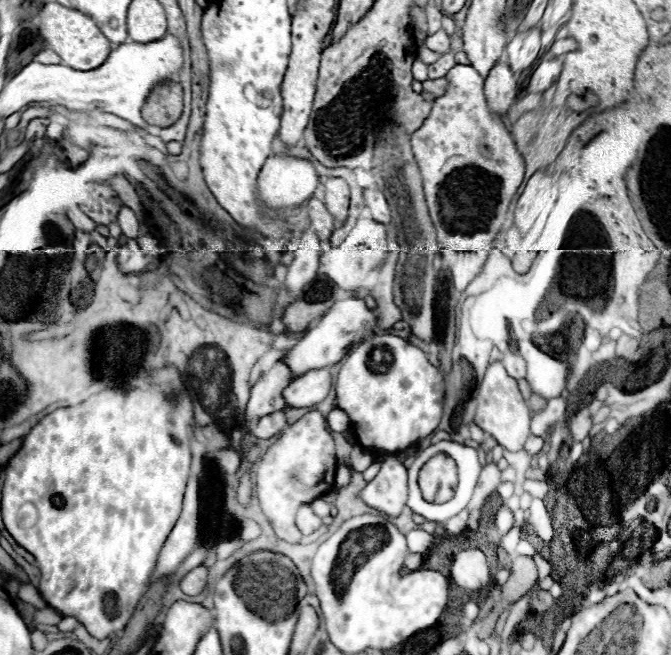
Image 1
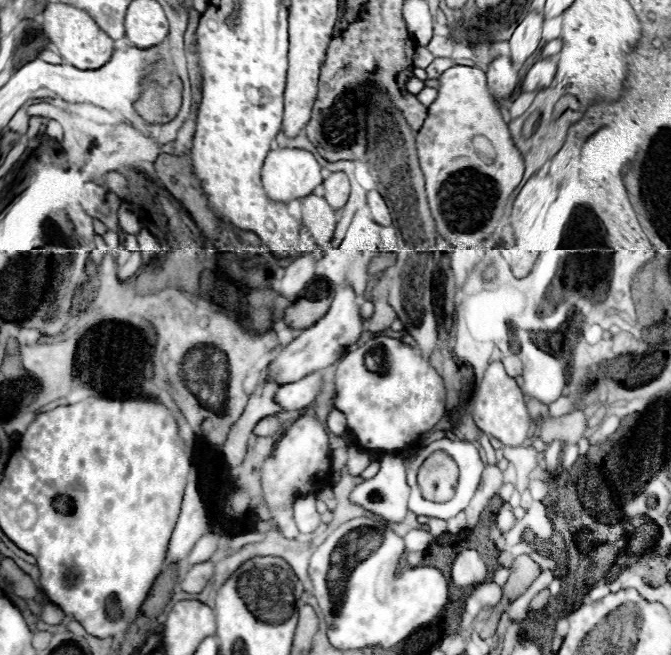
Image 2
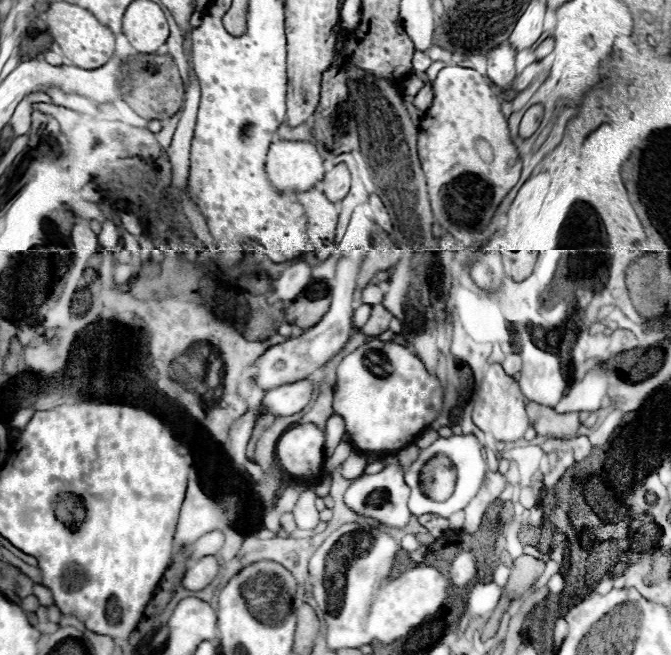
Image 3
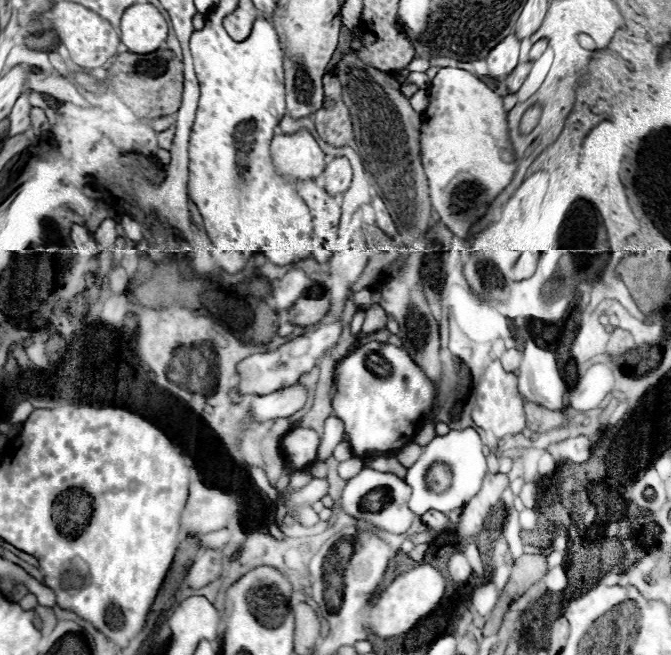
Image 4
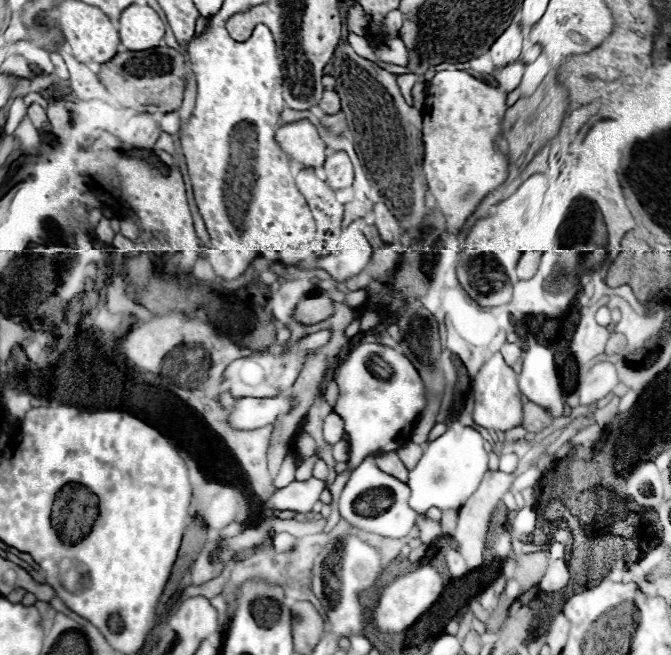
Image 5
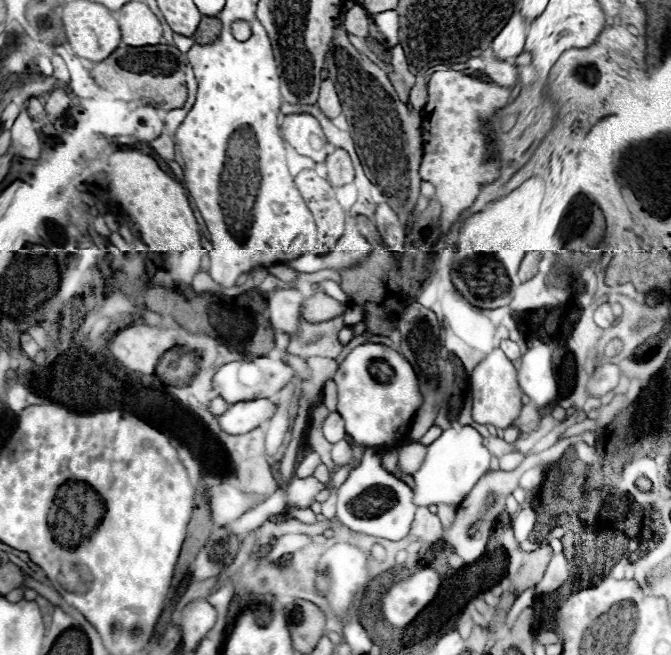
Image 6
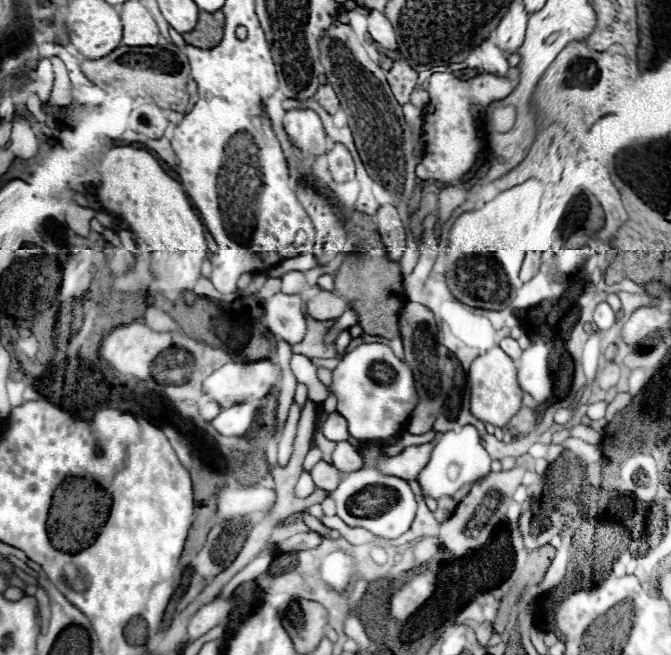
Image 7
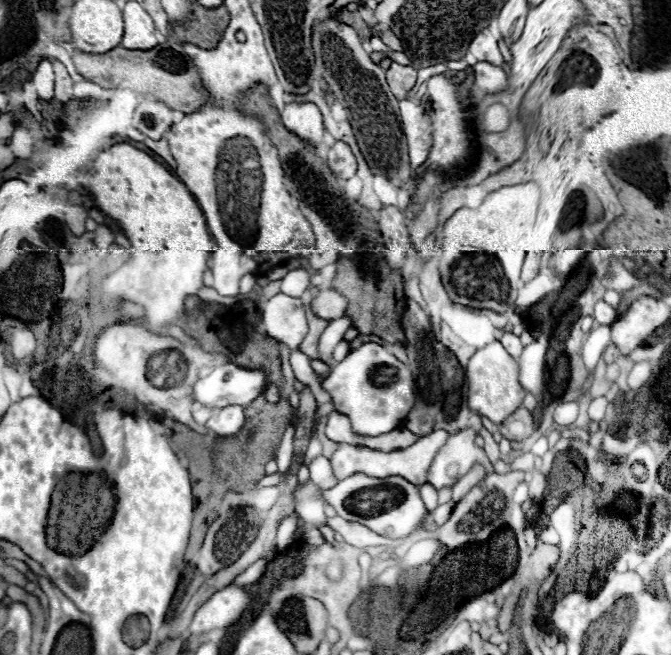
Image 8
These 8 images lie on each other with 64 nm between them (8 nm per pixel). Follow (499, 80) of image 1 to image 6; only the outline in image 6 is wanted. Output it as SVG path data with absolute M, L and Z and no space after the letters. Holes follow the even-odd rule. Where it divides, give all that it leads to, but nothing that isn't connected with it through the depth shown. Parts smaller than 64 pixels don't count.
M514 10L514 14L508 18L506 26L492 40L492 50L498 58L512 60L522 52L524 40L526 40L526 20L520 14L520 10Z

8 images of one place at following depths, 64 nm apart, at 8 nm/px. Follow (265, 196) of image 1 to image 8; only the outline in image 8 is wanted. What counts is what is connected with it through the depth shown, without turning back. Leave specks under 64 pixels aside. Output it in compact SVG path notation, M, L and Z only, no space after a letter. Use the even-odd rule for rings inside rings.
M290 102L282 110L282 122L292 130L294 134L300 134L300 138L308 138L314 146L320 144L324 126L322 126L322 114L316 104L312 102Z

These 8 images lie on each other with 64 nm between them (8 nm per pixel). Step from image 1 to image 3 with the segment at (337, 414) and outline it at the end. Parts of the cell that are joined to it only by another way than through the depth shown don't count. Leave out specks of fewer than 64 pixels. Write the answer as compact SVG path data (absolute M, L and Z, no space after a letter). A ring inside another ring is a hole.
M332 414L326 422L326 430L324 430L324 436L326 436L326 442L324 442L324 456L330 458L334 448L342 442L342 436L346 434L344 430L344 420L336 414Z

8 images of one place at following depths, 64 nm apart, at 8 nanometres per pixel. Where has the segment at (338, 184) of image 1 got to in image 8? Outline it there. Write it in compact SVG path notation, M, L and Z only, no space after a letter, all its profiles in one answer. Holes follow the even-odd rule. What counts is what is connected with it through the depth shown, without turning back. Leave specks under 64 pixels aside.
M338 140L330 150L328 150L328 166L338 178L352 178L356 174L356 156L352 154L350 146L342 140Z

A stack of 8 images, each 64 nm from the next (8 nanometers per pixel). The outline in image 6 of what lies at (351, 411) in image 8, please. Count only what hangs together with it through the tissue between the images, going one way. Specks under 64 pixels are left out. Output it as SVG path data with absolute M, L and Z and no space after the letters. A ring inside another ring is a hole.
M360 344L334 374L338 390L338 414L346 420L346 432L352 438L354 458L360 460L366 448L398 448L408 438L412 414L420 408L418 378L410 362L384 344Z

